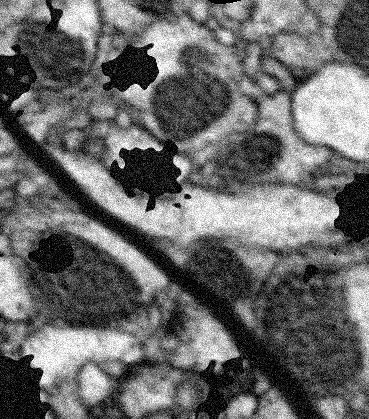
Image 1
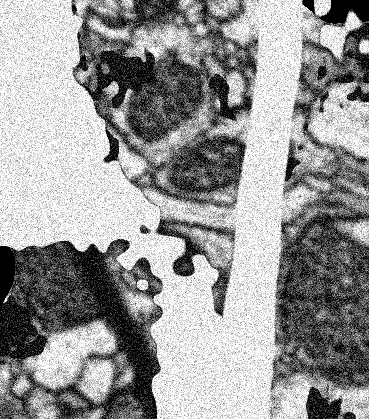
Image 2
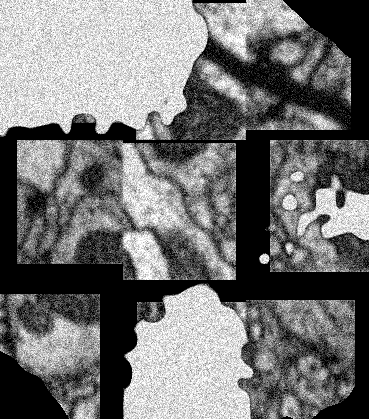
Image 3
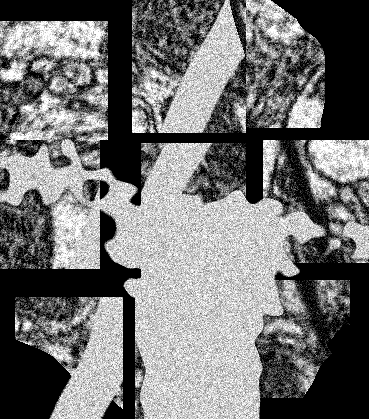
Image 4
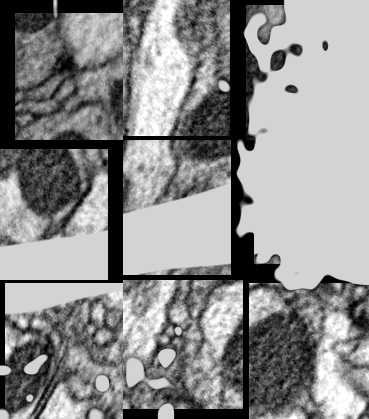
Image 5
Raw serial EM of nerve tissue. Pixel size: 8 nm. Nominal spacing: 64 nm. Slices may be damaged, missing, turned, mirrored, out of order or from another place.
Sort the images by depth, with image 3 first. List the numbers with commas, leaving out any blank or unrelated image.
3, 5, 1, 4, 2

